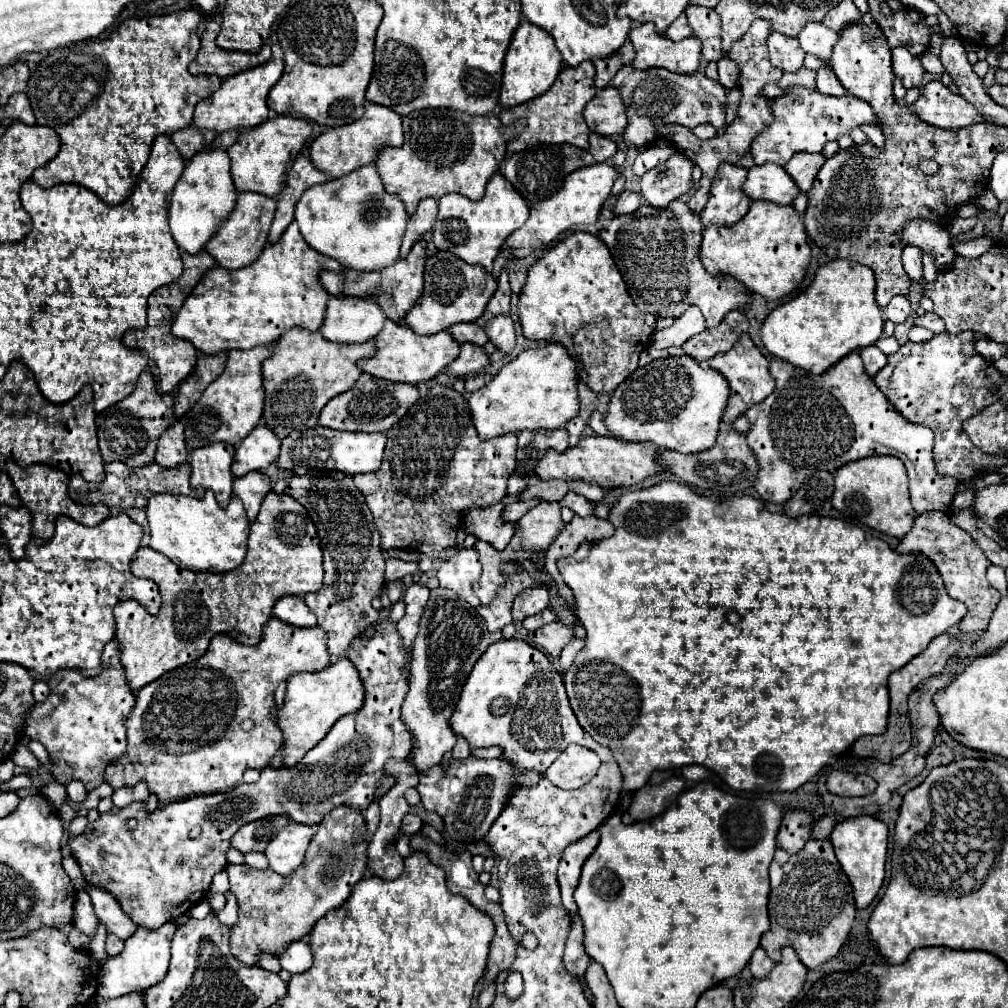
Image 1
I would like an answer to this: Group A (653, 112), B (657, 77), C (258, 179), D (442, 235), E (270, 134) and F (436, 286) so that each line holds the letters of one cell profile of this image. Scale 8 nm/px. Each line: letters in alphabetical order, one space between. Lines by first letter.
A B
C E
D
F

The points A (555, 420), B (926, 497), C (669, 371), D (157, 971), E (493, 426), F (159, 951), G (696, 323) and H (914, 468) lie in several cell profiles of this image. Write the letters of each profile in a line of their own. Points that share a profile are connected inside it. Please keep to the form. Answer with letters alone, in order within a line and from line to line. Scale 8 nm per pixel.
A E
B H
C
D F
G

